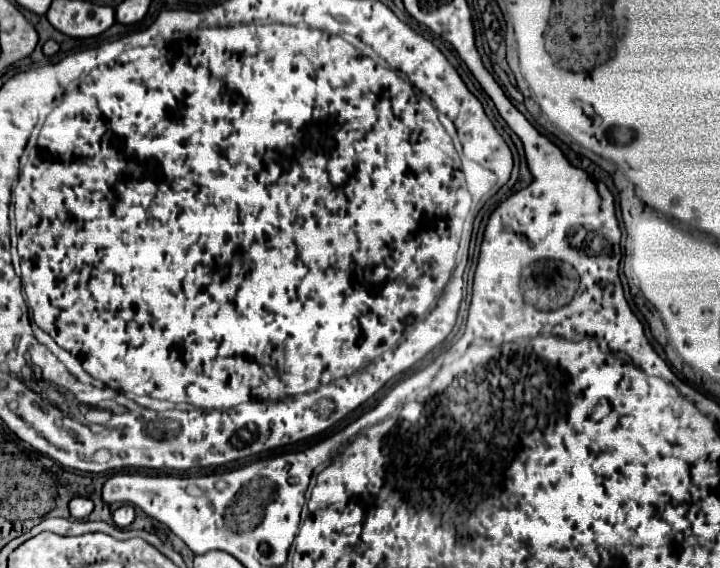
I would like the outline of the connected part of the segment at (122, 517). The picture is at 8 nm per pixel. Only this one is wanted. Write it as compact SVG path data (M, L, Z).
M121 505L121 507L113 513L113 521L115 521L115 525L119 525L119 527L129 527L129 525L133 523L133 519L135 519L135 511L133 511L131 505Z

